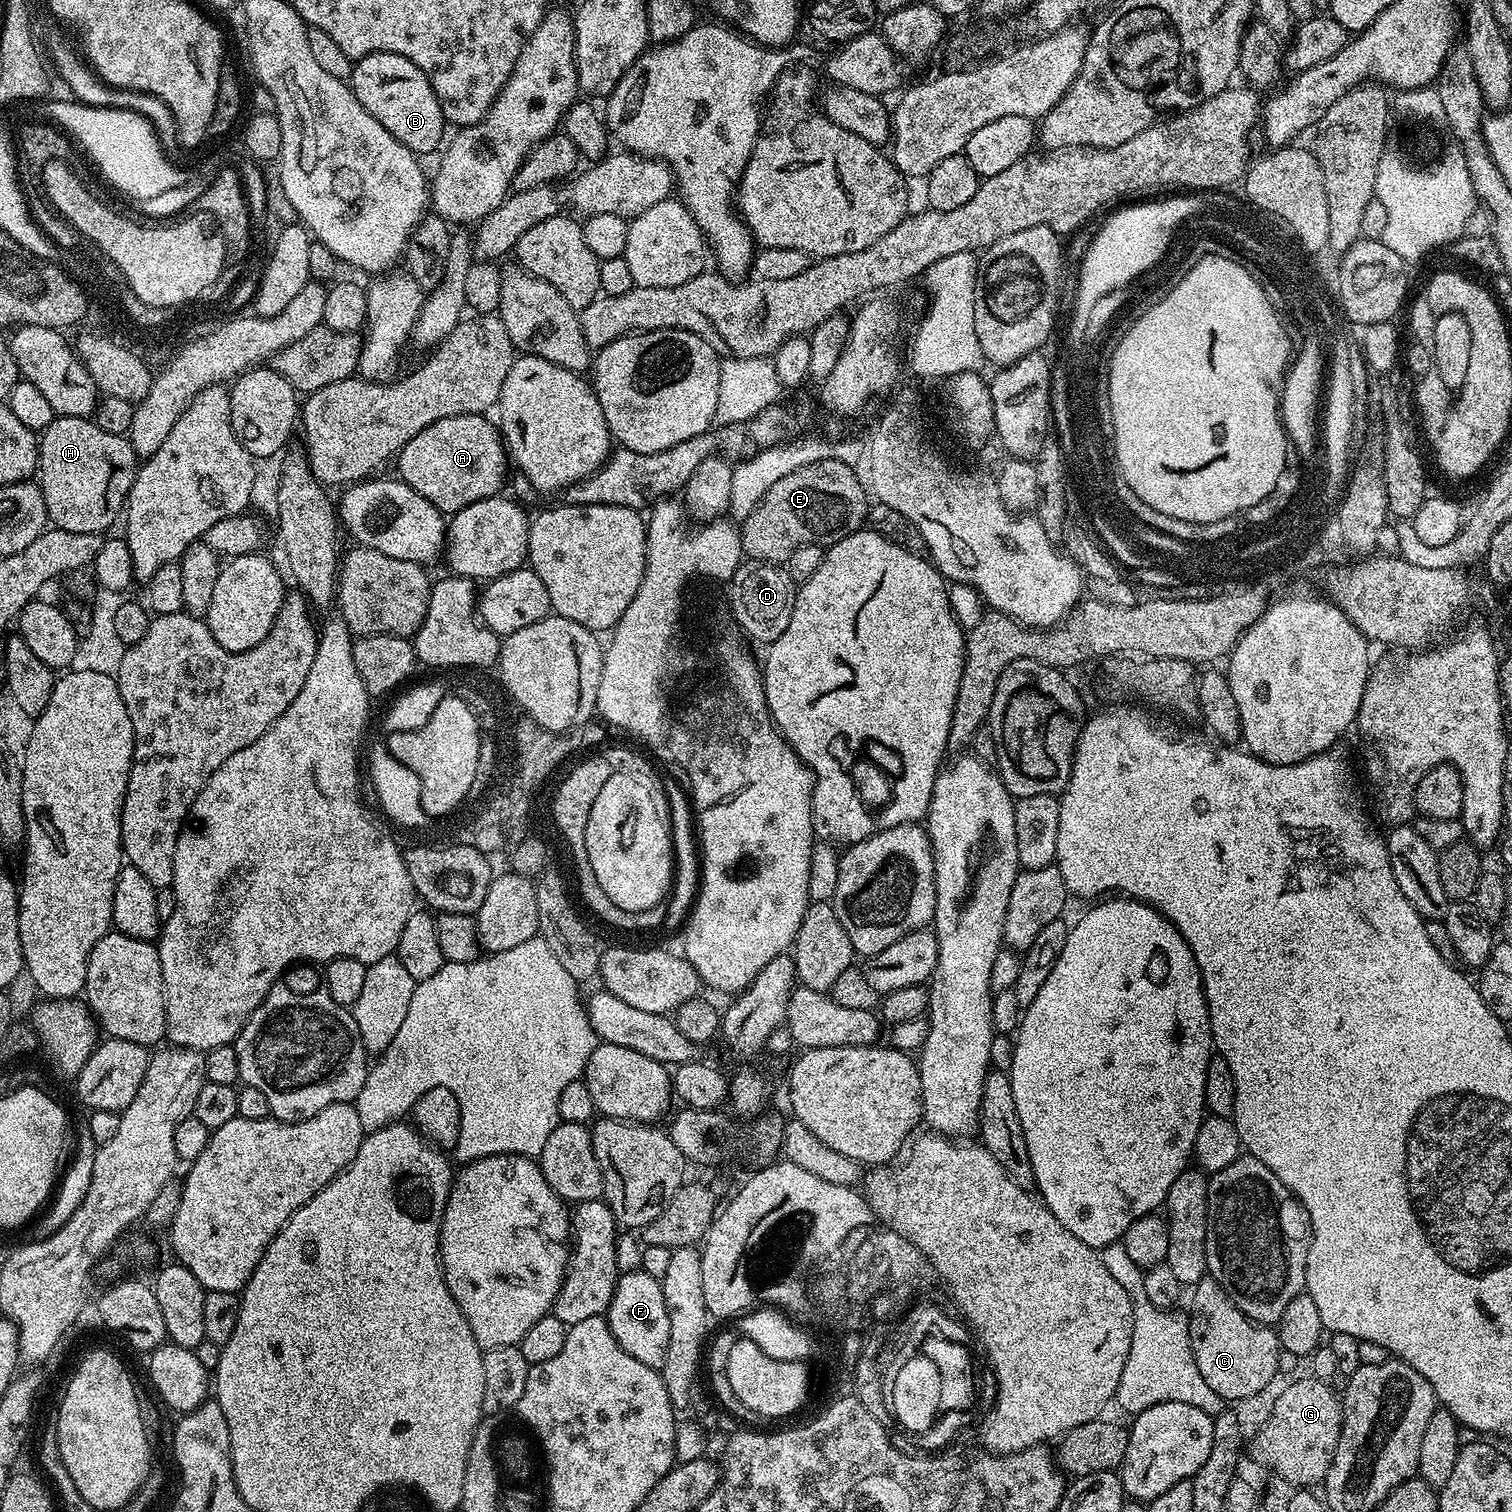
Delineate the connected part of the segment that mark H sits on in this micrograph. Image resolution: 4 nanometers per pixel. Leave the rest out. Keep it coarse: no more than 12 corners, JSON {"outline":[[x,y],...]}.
{"outline":[[55,416],[38,436],[49,521],[107,533],[138,457],[127,435]]}

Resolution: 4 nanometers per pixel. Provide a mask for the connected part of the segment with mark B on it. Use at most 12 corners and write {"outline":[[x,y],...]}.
{"outline":[[398,54],[353,63],[360,105],[398,142],[441,147],[442,104]]}

